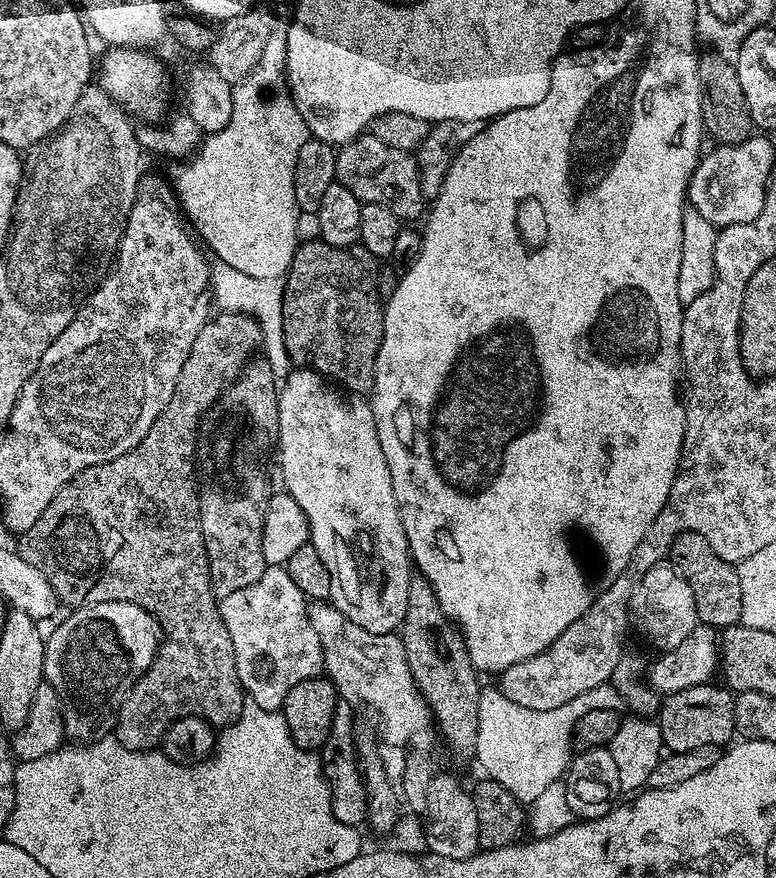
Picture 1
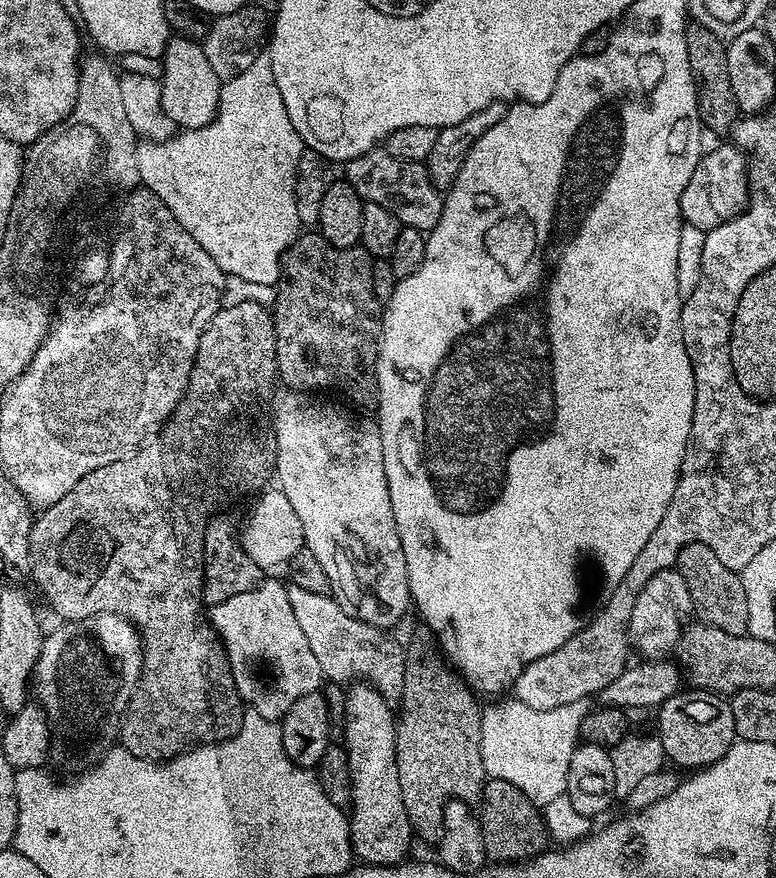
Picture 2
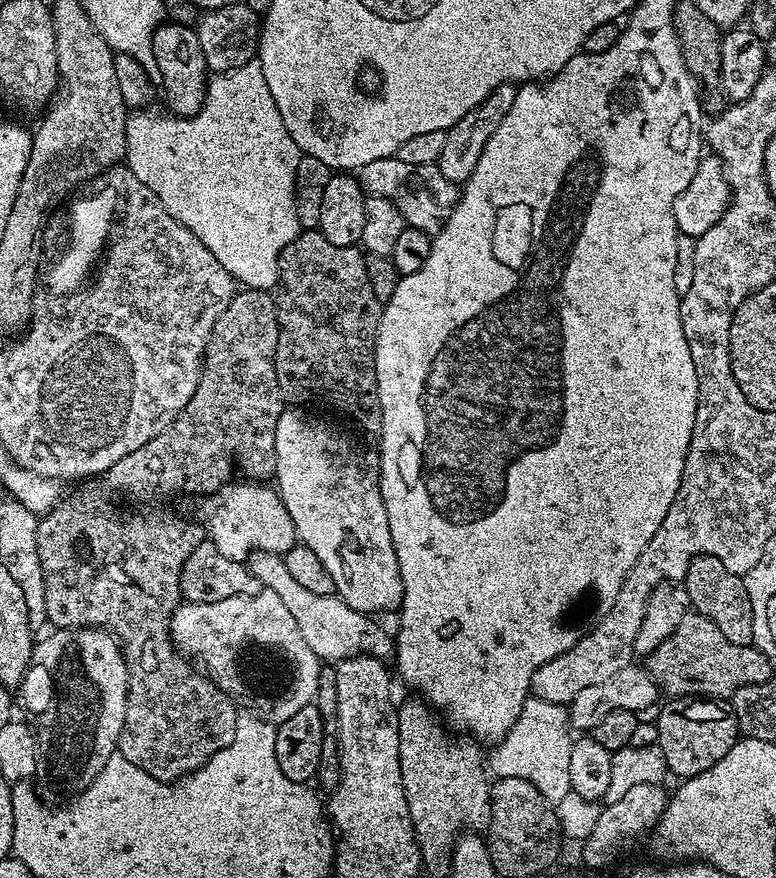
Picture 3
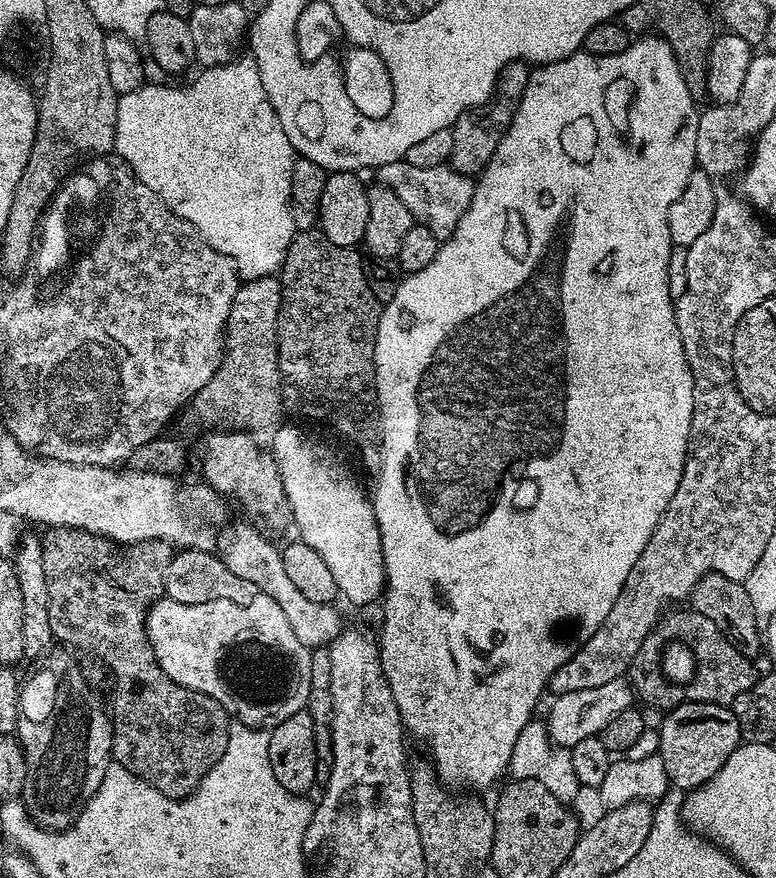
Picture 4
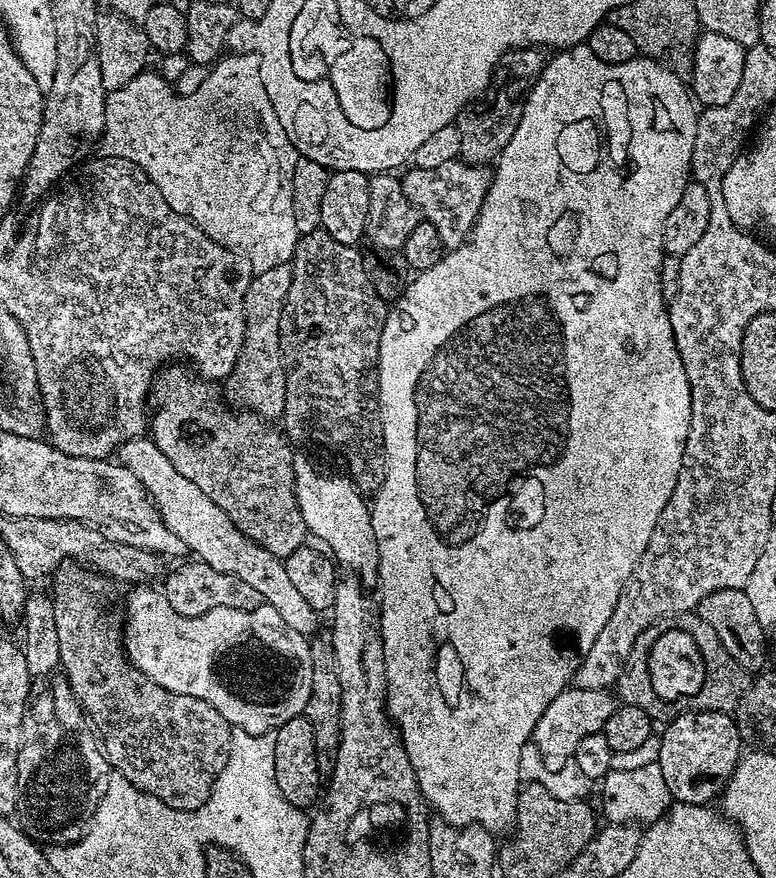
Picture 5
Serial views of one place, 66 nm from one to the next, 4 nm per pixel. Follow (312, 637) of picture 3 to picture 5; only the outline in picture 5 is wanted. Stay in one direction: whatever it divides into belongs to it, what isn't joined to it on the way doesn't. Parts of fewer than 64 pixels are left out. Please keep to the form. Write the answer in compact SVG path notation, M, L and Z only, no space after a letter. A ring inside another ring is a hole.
M147 435L127 440L118 449L118 460L142 482L164 525L174 534L178 534L178 538L182 538L184 548L192 551L191 555L195 559L209 564L219 572L234 574L234 578L242 578L242 582L254 586L261 601L274 606L274 610L278 610L278 614L286 618L286 626L298 630L298 634L311 637L317 631L318 613L298 595L297 588L290 583L283 559L270 554L270 550L258 546L258 542L244 536L242 530L234 526L226 510L210 502L210 498L206 498L206 494L202 494L202 490L198 490L198 486L194 486L190 478L185 478L183 474L178 474L178 470L174 470L166 454L158 450L154 441Z

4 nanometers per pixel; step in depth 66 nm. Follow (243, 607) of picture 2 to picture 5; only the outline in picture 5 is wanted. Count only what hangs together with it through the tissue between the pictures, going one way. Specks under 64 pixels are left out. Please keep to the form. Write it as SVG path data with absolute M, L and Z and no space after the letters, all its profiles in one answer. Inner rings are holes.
M136 586L131 589L128 596L128 605L124 608L124 624L122 623L122 647L127 655L128 662L133 664L146 678L150 678L158 686L170 690L174 694L186 694L190 698L198 698L202 702L210 702L226 718L226 722L231 724L233 729L241 728L255 736L261 736L267 732L275 732L282 726L282 722L290 722L290 718L304 715L306 702L310 702L310 690L312 689L312 646L309 637L298 634L298 630L293 630L286 626L286 618L274 610L274 606L261 603L254 610L234 610L230 606L218 606L214 610L206 610L206 614L201 616L183 616L178 614L166 602L163 591L152 589L152 586Z

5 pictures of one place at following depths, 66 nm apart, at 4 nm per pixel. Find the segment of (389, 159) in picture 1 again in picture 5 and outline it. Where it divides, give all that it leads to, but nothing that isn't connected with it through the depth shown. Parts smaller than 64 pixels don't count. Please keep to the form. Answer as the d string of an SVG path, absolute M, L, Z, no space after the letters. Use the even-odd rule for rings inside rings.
M457 158L443 166L433 166L431 170L409 167L400 176L400 185L402 190L406 190L406 198L410 198L410 202L414 202L420 211L421 217L438 229L445 249L451 250L460 247L476 225L482 202L492 185L492 172L487 167L468 164Z

